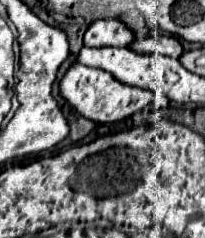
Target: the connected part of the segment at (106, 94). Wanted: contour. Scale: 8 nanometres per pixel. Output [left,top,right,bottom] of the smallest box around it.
[60,62,152,124]

